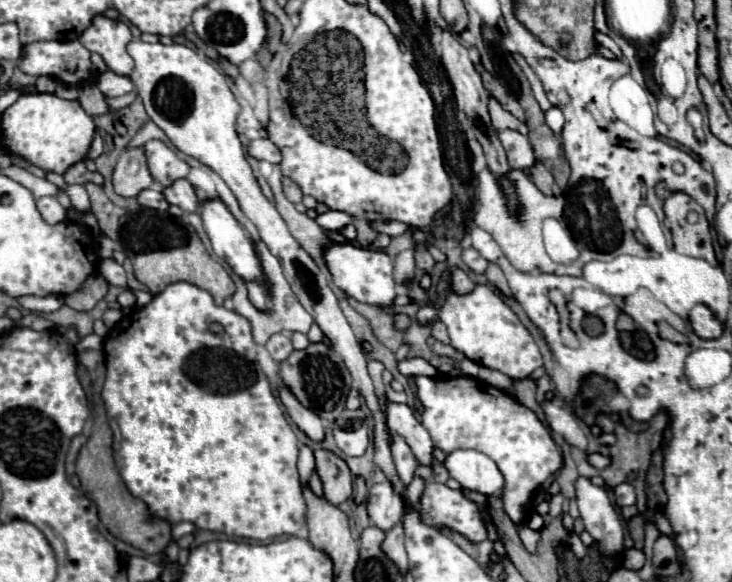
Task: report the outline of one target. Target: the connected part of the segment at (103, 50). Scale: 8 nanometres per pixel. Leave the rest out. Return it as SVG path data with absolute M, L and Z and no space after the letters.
M102 15L94 19L94 23L80 35L80 43L98 53L110 71L122 77L130 77L134 69L134 61L126 51L126 45L132 41L132 33L126 23L112 21Z

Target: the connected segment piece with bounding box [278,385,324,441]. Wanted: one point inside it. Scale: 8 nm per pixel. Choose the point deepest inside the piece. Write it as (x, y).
(307, 421)

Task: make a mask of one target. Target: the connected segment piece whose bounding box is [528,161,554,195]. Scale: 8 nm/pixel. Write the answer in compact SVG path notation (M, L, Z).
M536 161L536 165L532 169L528 169L528 175L534 179L534 183L542 189L542 191L548 191L548 195L552 195L552 185L554 185L554 179L552 175L548 173L548 169Z

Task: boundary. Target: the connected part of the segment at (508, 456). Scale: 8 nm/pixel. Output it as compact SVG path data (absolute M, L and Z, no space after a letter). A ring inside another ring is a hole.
M416 377L416 395L424 407L422 413L422 425L430 433L434 447L472 447L484 455L488 455L498 469L504 475L504 489L502 489L502 501L508 515L512 515L512 521L522 527L526 521L526 515L522 513L522 507L530 501L532 491L536 491L550 475L554 475L562 467L562 449L554 443L550 429L536 417L532 409L522 405L516 397L504 395L504 391L488 385L486 381L474 379L474 377Z

